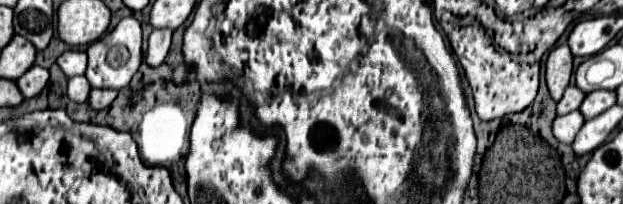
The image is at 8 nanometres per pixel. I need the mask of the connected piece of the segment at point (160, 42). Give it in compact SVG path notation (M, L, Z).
M154 30L148 40L146 62L150 66L160 66L170 50L170 44L172 44L172 30Z

